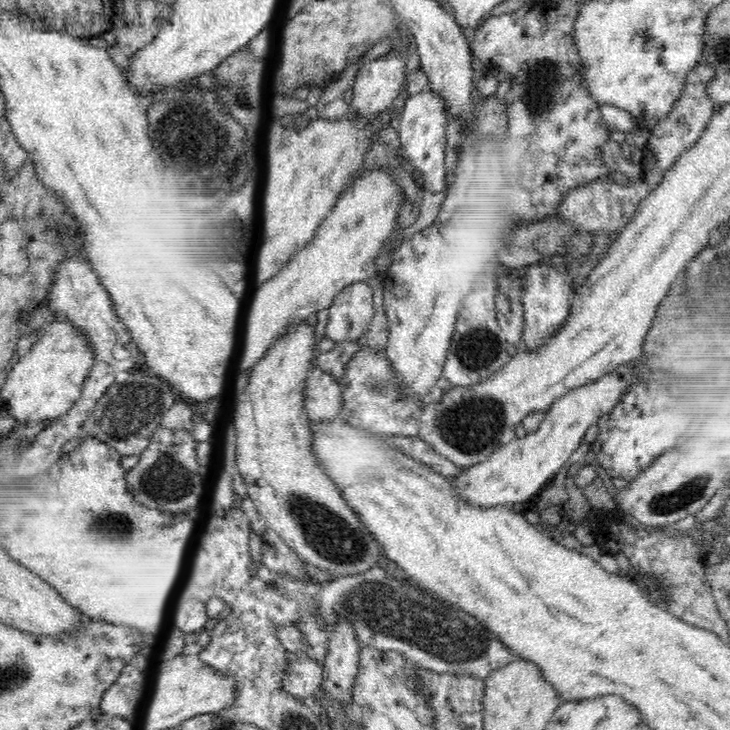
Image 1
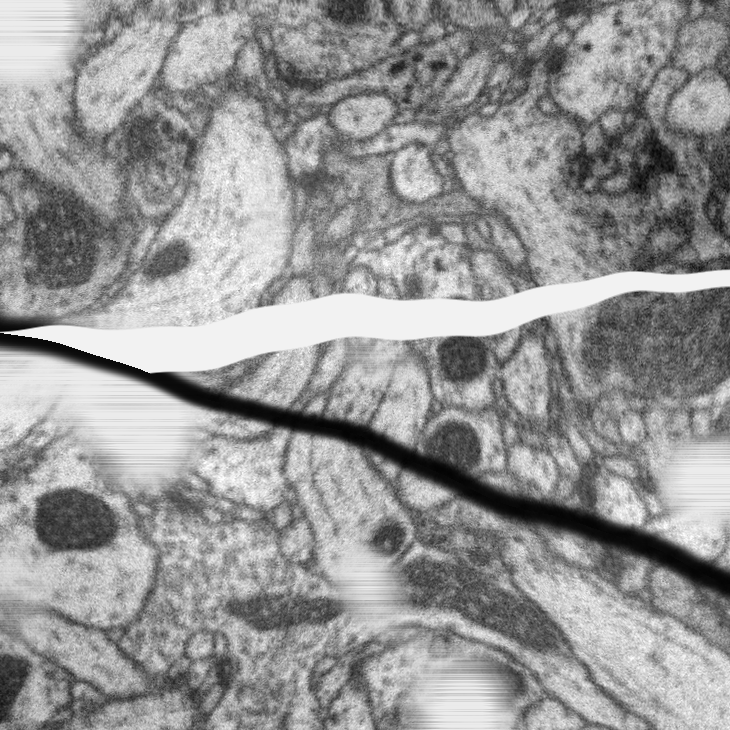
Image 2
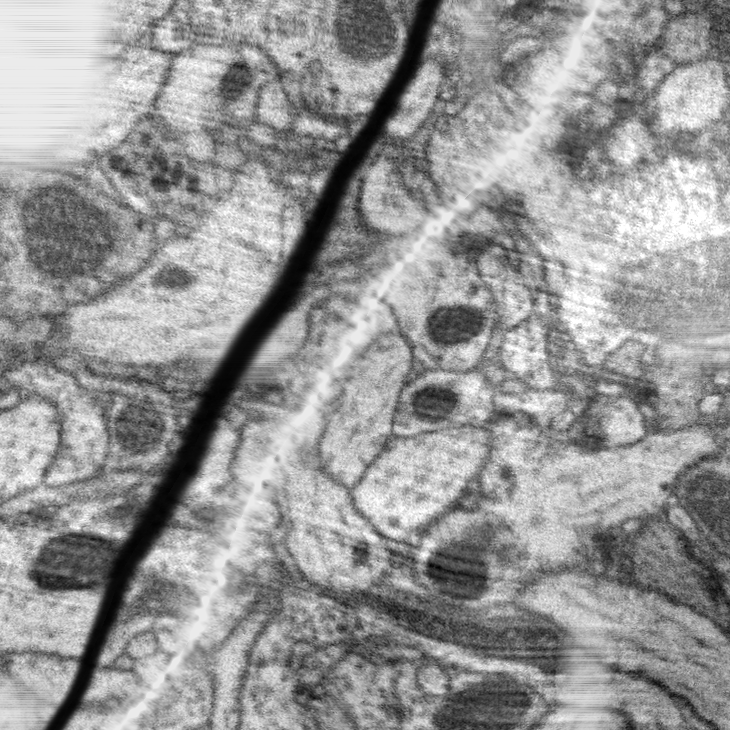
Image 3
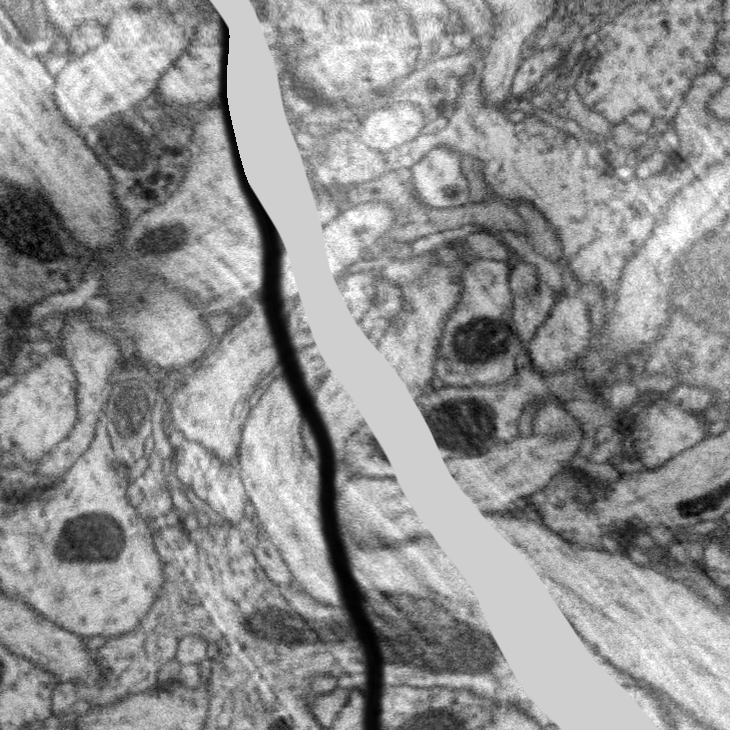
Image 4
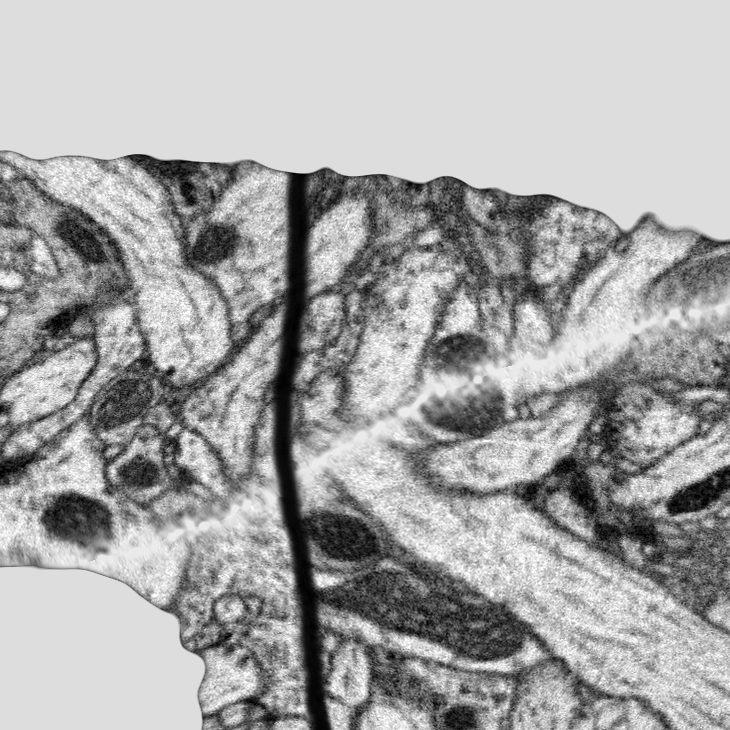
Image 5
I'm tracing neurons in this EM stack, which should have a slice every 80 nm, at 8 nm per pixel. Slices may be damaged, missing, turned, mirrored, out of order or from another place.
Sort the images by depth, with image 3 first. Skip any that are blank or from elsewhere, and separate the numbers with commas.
3, 2, 4, 5, 1

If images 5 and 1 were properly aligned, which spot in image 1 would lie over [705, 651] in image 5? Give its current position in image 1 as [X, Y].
[677, 647]

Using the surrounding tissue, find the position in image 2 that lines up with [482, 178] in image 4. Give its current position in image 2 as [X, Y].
[456, 169]

